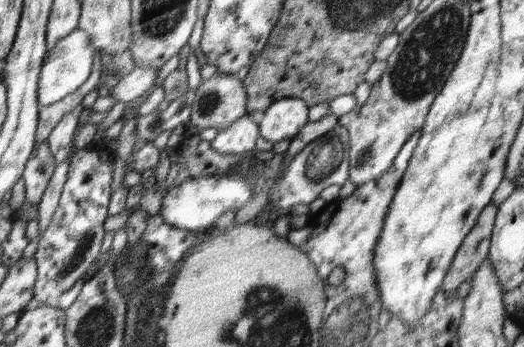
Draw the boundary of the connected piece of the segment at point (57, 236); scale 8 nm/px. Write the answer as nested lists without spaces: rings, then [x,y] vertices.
[[[100,149],[77,150],[70,160],[68,180],[63,187],[52,221],[44,231],[33,258],[37,277],[30,306],[57,306],[60,295],[84,277],[100,253],[104,219],[108,217],[108,201],[112,193],[112,161],[100,159]]]

